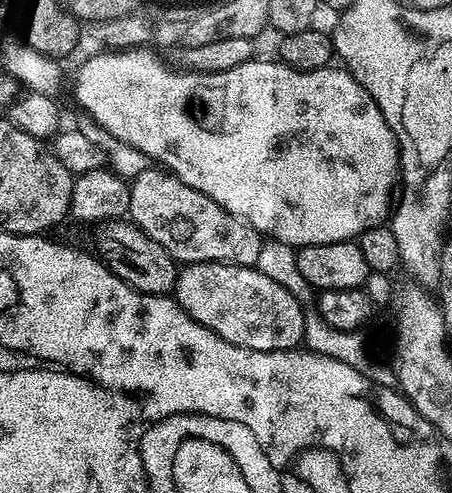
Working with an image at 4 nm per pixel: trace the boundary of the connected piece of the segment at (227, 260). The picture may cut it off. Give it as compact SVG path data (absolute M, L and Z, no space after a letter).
M148 167L129 181L130 220L149 239L161 243L176 262L225 263L226 265L249 265L254 267L257 255L261 255L264 238L247 222L234 217L221 203L209 199L201 191L189 187L162 167Z

